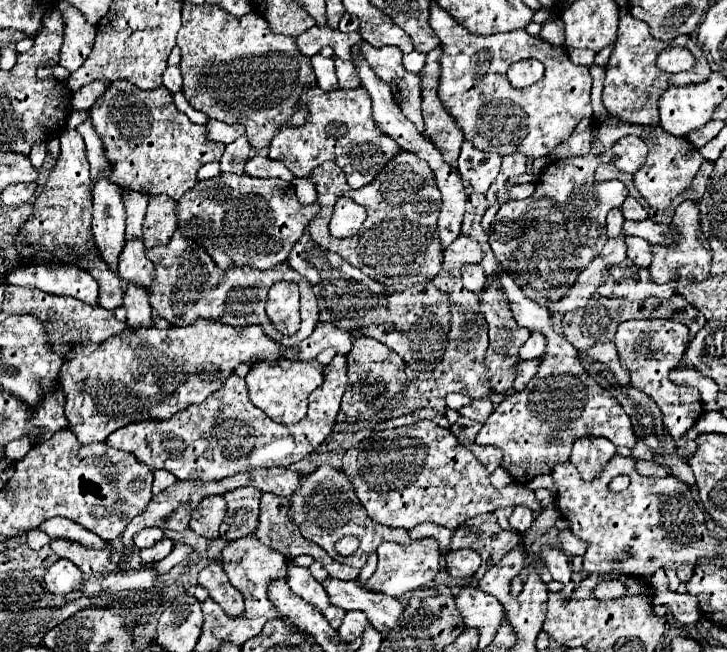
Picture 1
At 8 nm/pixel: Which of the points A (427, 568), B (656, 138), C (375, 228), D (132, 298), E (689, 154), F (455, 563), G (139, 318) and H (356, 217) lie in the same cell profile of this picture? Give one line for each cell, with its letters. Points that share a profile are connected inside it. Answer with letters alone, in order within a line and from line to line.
A
B E
C
D G
F
H

